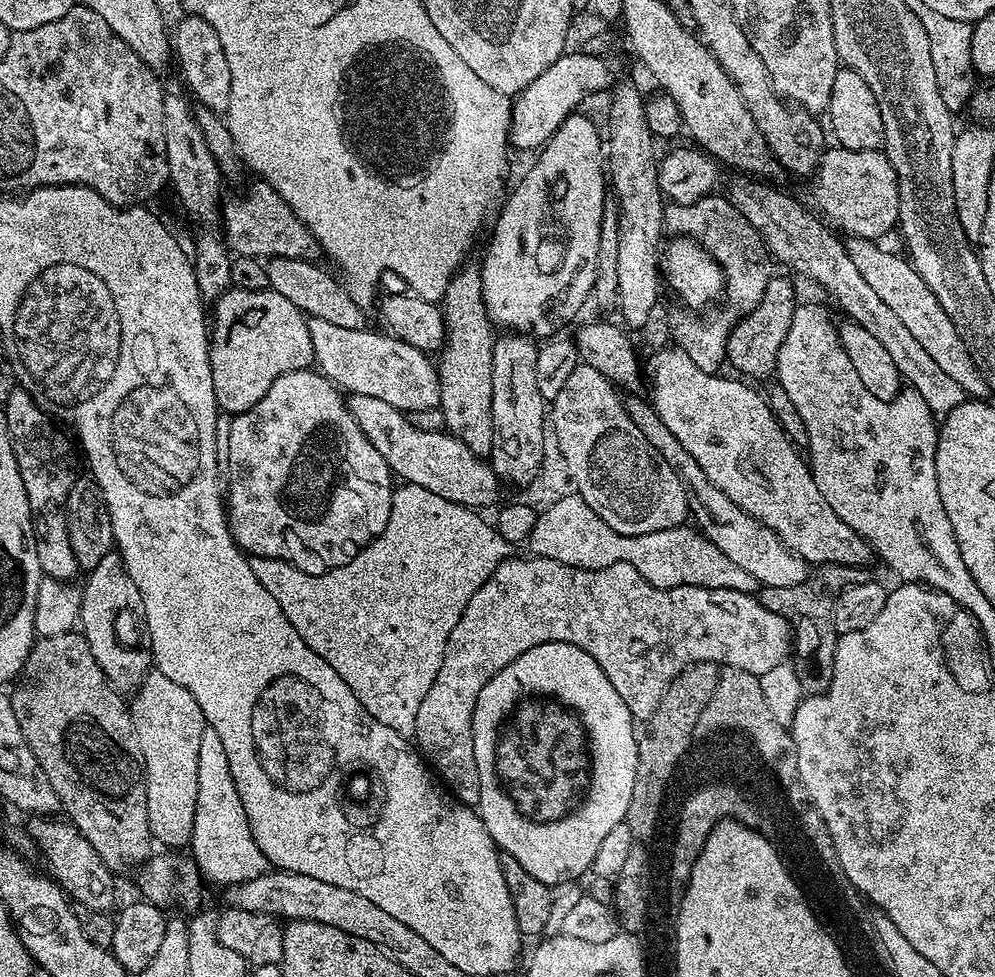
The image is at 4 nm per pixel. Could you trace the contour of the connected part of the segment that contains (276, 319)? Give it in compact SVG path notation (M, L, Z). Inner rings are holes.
M231 287L214 301L210 312L210 370L214 378L216 406L221 413L250 410L282 374L312 368L314 342L310 342L309 317L282 294L268 288L246 290Z

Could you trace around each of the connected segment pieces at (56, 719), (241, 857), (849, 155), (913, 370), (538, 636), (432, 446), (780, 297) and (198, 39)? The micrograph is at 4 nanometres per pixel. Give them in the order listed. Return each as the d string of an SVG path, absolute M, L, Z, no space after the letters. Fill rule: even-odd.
M76 630L57 636L39 637L28 651L28 661L24 663L24 671L16 686L16 692L13 691L11 697L14 714L18 718L18 726L22 726L22 734L26 738L30 750L34 750L34 758L38 758L42 770L46 770L46 778L50 778L50 786L54 786L54 794L58 794L60 799L63 815L83 834L86 842L90 842L90 846L94 846L94 850L98 850L102 862L106 867L112 869L113 873L120 874L127 868L139 869L154 852L154 849L152 849L154 841L150 830L148 807L146 806L146 782L144 781L142 750L138 742L138 734L134 730L129 705L126 703L125 697L117 692L112 683L108 681L108 676L102 670L102 666L98 666L86 638Z
M205 727L202 734L202 746L198 746L198 802L190 856L195 860L201 877L209 885L241 884L250 878L258 878L270 868L262 850L258 850L258 842L254 842L246 810L242 810L242 798L238 798L234 778L230 778L230 762L226 762L226 750L222 750L218 734L214 734L214 730L209 727Z
M829 147L821 155L820 164L810 183L812 200L817 208L815 211L833 229L848 236L879 241L880 236L897 227L900 218L898 178L883 151Z
M740 178L732 188L730 199L736 209L763 236L764 245L767 246L773 261L780 263L781 260L798 275L821 284L836 299L837 306L848 315L845 317L851 323L862 326L862 330L870 330L870 334L874 334L874 338L882 342L890 358L894 358L894 366L898 366L907 387L922 394L922 402L930 406L933 416L948 416L950 410L954 410L954 406L958 406L966 398L962 386L958 386L954 378L949 378L932 361L930 354L926 354L926 350L912 337L910 330L906 330L905 324L890 311L890 306L886 306L886 302L882 302L878 294L874 294L874 289L862 279L862 274L854 267L850 254L846 254L844 240L823 219L817 218L811 211L808 213L792 197L774 188L767 188L764 184L767 183Z
M519 554L513 555L494 570L494 574L488 576L487 582L480 585L478 594L466 602L466 610L462 610L462 618L458 618L458 626L450 630L450 638L446 642L446 654L442 658L442 666L438 670L438 678L434 678L434 686L426 690L426 698L422 698L422 706L418 706L418 718L414 718L414 737L415 747L418 749L425 761L438 773L439 779L446 785L447 791L457 800L469 806L479 805L480 802L480 779L476 773L476 763L474 762L474 738L472 737L472 715L474 706L478 702L478 694L482 694L482 686L502 670L502 666L510 666L518 654L526 654L526 650L534 650L534 646L542 646L546 642L570 642L598 662L602 666L602 674L610 678L610 686L618 690L622 697L622 702L626 702L626 710L630 710L633 721L647 722L658 710L659 703L662 702L663 695L666 694L668 687L674 682L674 678L679 672L683 672L690 664L701 664L710 662L716 664L725 664L730 667L738 667L739 670L748 671L754 676L766 674L766 670L771 670L776 664L783 664L789 659L790 649L794 644L794 632L787 620L784 620L774 610L766 610L762 602L751 592L739 592L738 590L726 590L725 588L703 588L702 586L678 586L677 588L656 588L634 566L626 562L614 562L614 566L602 566L601 568L575 568L566 566L554 558L545 556L525 555L523 560Z
M351 394L347 397L348 409L354 416L354 422L370 438L374 450L386 458L388 467L403 483L422 486L422 490L434 490L434 494L446 498L446 502L458 502L473 510L484 510L487 504L492 504L496 500L496 495L502 489L502 482L496 476L496 472L487 459L475 456L458 437L449 434L447 431L431 432L428 428L419 428L416 424L411 424L409 417L403 412L399 412L390 402L382 402L382 398L370 398L367 394Z
M773 275L756 309L741 317L728 335L724 356L727 363L728 360L732 363L731 371L752 382L771 377L776 370L778 350L782 350L782 342L786 342L786 334L790 331L792 315L796 313L797 307L795 286L784 276Z
M191 14L183 18L185 20L177 28L175 25L171 33L174 64L180 67L185 80L183 83L190 89L199 107L209 108L217 114L227 113L228 107L232 104L232 75L230 62L226 62L226 54L222 50L222 42L218 42L218 34L214 26L210 26L210 22Z

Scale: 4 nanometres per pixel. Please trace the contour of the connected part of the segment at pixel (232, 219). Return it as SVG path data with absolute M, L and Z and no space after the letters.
M256 182L241 200L232 200L229 204L227 201L223 205L222 231L229 249L236 256L306 260L315 257L318 252L316 239L309 228L292 213L285 200L263 182Z

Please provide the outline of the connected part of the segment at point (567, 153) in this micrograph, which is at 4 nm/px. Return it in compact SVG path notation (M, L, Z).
M573 114L562 122L562 126L552 135L551 140L539 149L536 161L528 168L528 173L516 184L512 193L507 193L508 201L492 228L492 241L484 252L484 264L479 265L480 277L482 278L482 298L486 306L488 319L497 329L511 330L516 334L531 334L533 337L552 338L557 335L559 328L564 328L584 308L584 303L589 303L592 287L594 286L594 274L598 262L598 230L602 226L602 210L606 199L606 152L602 147L602 132L596 129L596 124L588 116Z

